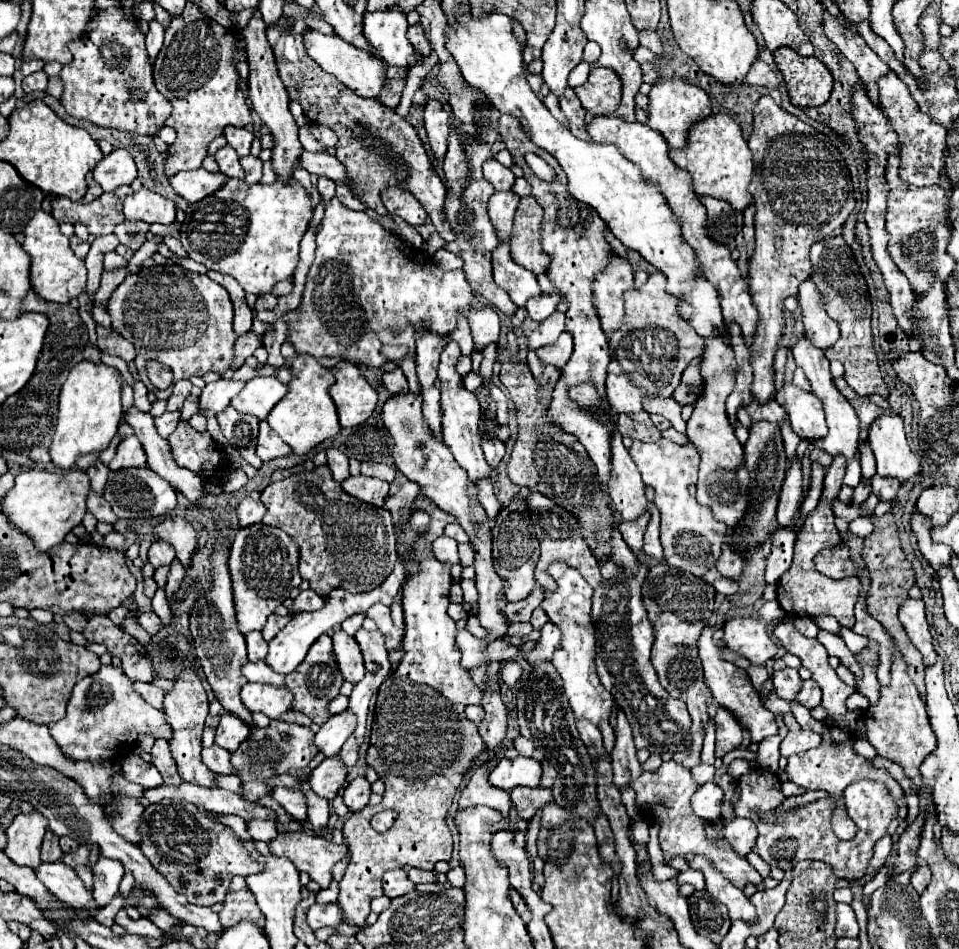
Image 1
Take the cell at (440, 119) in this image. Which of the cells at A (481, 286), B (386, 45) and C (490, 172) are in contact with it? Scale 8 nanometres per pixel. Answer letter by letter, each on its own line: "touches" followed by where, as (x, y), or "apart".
A: touches (447, 140)
B: apart
C: apart

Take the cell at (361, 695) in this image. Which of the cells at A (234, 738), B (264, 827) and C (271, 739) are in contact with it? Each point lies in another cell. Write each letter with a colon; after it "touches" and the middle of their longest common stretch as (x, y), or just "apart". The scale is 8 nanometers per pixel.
A: apart
B: apart
C: apart

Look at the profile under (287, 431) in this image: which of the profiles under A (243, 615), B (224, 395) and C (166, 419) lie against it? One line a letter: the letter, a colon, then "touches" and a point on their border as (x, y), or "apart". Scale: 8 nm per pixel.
A: apart
B: apart
C: apart

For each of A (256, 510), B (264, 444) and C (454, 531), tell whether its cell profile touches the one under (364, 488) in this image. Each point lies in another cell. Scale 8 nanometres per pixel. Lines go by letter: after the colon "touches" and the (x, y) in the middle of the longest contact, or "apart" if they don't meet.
A: apart
B: apart
C: apart

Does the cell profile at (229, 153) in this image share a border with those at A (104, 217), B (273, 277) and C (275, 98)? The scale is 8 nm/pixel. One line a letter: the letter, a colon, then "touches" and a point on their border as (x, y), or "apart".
A: apart
B: touches (236, 178)
C: apart

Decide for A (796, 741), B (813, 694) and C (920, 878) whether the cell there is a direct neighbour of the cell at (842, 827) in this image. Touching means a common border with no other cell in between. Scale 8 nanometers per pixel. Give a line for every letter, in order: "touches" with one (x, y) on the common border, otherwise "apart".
A: touches (811, 748)
B: touches (801, 704)
C: apart

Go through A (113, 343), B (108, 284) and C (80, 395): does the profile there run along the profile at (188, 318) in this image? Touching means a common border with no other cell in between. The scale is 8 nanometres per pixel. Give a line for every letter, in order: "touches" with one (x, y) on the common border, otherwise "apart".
A: touches (126, 340)
B: touches (115, 288)
C: apart

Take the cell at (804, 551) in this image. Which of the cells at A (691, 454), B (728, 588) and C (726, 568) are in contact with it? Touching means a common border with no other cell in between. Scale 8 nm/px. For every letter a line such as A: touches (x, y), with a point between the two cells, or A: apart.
A: apart
B: apart
C: apart

